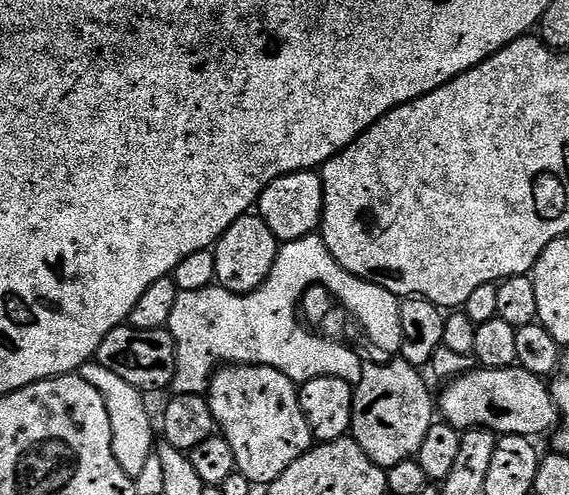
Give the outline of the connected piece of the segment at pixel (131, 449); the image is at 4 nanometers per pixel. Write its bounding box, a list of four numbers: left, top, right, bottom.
[79,362,154,478]

